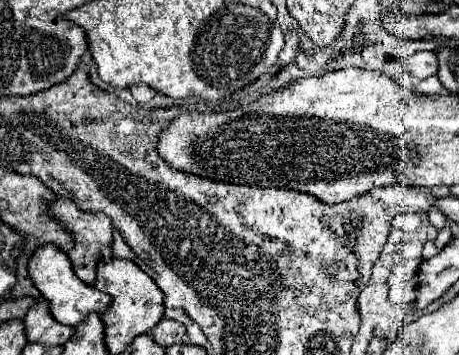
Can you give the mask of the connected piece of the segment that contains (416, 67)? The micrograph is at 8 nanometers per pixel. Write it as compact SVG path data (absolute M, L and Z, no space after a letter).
M417 51L407 59L409 73L417 79L425 79L437 73L437 57L433 51Z

